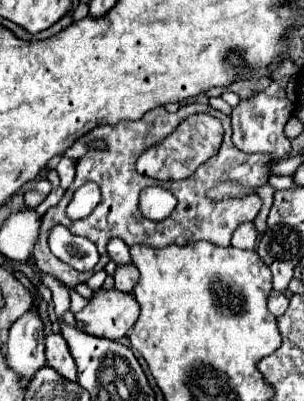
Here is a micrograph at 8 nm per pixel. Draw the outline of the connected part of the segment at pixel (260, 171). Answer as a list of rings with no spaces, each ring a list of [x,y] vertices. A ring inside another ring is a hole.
[[[188,103],[188,105],[182,105],[176,113],[168,113],[164,107],[158,107],[158,109],[148,111],[138,121],[120,121],[116,125],[100,125],[94,131],[86,133],[82,137],[82,141],[86,141],[90,145],[88,147],[88,153],[82,159],[76,161],[76,177],[74,177],[72,185],[66,189],[66,193],[60,199],[60,203],[54,205],[54,207],[50,207],[42,215],[42,227],[40,227],[38,243],[34,245],[34,263],[36,263],[36,267],[40,271],[46,271],[48,275],[54,275],[56,279],[60,279],[62,283],[66,283],[68,287],[74,287],[78,283],[84,283],[94,273],[98,273],[100,269],[104,269],[104,265],[110,261],[108,255],[106,255],[106,243],[110,239],[114,239],[114,237],[120,237],[122,241],[126,241],[126,245],[144,243],[144,245],[150,245],[150,247],[166,247],[170,243],[188,245],[192,241],[200,241],[202,239],[202,241],[210,241],[210,243],[220,245],[220,247],[228,247],[234,229],[238,225],[246,223],[246,221],[252,221],[258,215],[260,207],[262,207],[262,199],[256,193],[256,189],[260,189],[262,185],[266,185],[266,181],[270,177],[270,173],[266,169],[266,163],[270,161],[270,157],[266,157],[266,155],[248,155],[248,153],[238,151],[238,147],[234,147],[234,143],[232,143],[230,117],[224,115],[222,111],[212,109],[210,105]],[[192,113],[210,113],[210,115],[214,115],[214,117],[218,117],[222,121],[222,125],[224,125],[224,141],[222,141],[222,147],[218,149],[218,153],[214,157],[210,157],[206,163],[202,163],[202,167],[198,167],[198,171],[194,171],[194,175],[190,175],[186,179],[180,179],[180,181],[158,181],[158,179],[150,179],[150,177],[138,175],[138,171],[134,167],[138,155],[146,147],[156,145],[158,141],[162,141],[164,135],[168,135],[170,131],[174,131],[178,127],[178,123],[184,121]],[[100,139],[106,143],[104,149],[96,149],[92,145],[94,141],[100,141]],[[88,181],[94,181],[94,183],[100,185],[102,201],[98,203],[98,207],[86,219],[70,221],[66,217],[64,209],[70,203],[74,191],[80,185],[88,183]],[[220,183],[236,183],[236,185],[242,185],[242,187],[252,189],[252,193],[250,195],[244,195],[244,197],[226,197],[222,201],[208,199],[208,195],[206,195],[208,189],[212,189],[212,187],[216,187]],[[148,185],[164,187],[164,189],[168,189],[178,199],[178,205],[176,205],[174,213],[168,219],[160,221],[160,223],[154,223],[154,221],[142,217],[140,211],[138,211],[138,195]],[[56,223],[62,223],[64,227],[68,227],[70,233],[80,235],[80,237],[86,237],[92,243],[96,243],[98,253],[100,253],[100,261],[98,261],[98,265],[92,271],[80,273],[80,271],[72,269],[70,265],[64,265],[64,261],[60,261],[58,257],[52,255],[52,251],[46,245],[46,237],[48,237],[50,227],[56,225]]]

